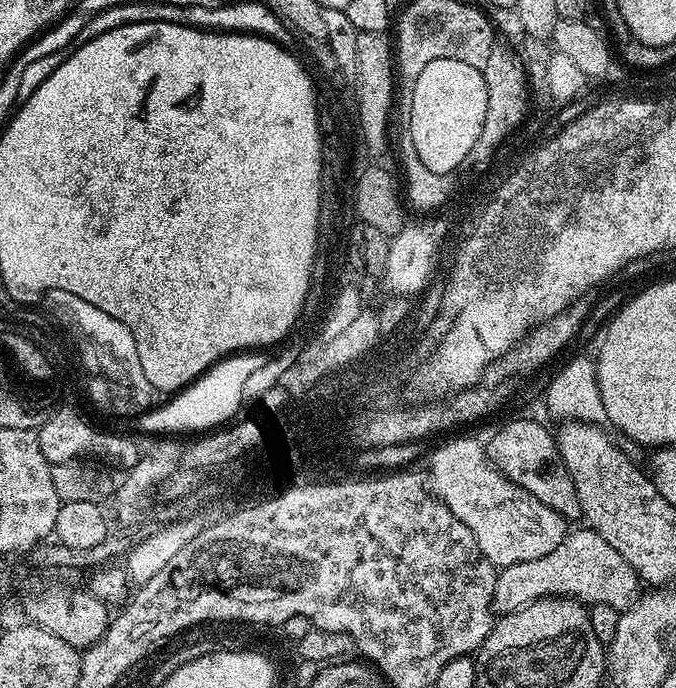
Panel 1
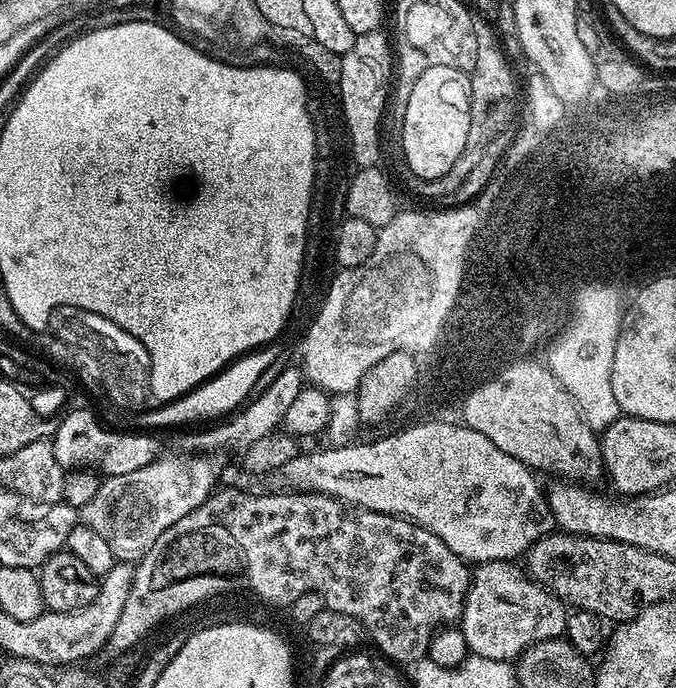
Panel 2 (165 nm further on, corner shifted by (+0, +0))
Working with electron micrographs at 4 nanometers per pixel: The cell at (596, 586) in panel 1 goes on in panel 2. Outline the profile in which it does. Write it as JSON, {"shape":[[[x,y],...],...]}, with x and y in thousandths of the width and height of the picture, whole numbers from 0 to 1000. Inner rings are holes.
{"shape":[[[728,814],[697,833],[678,911],[700,953],[757,962],[787,938],[836,923],[836,879],[763,823],[750,814]]]}

